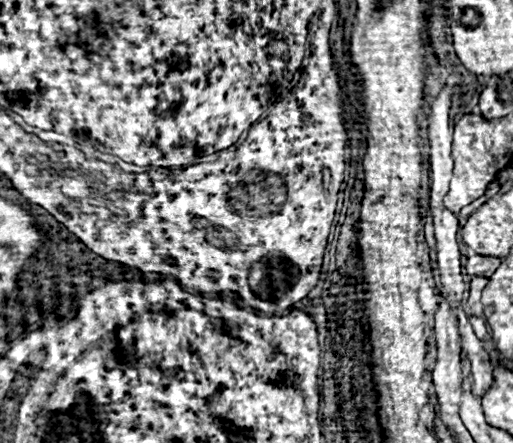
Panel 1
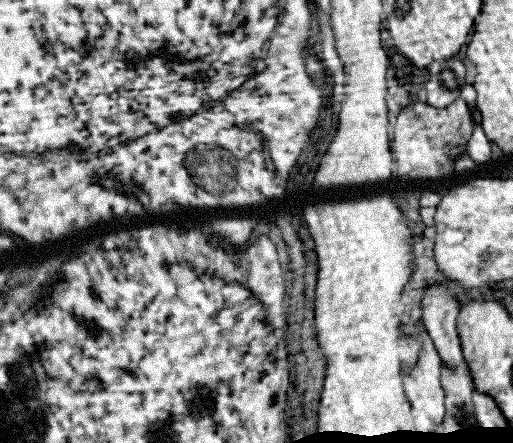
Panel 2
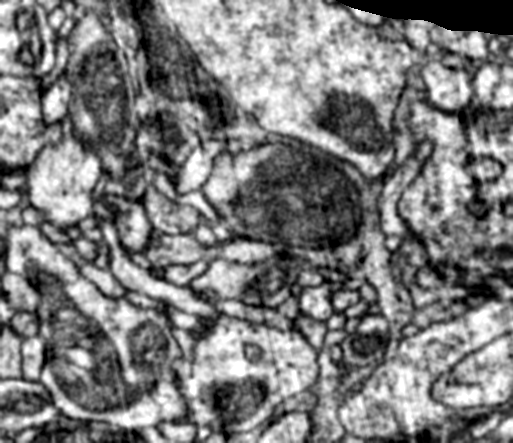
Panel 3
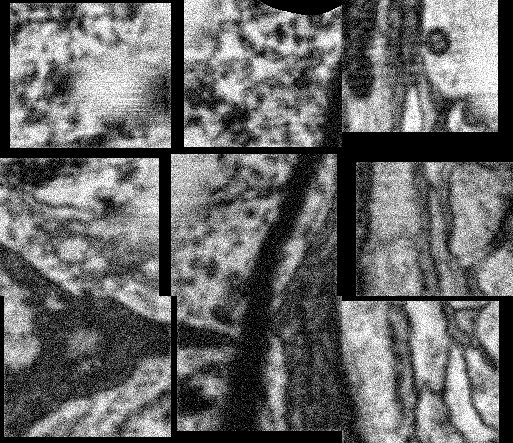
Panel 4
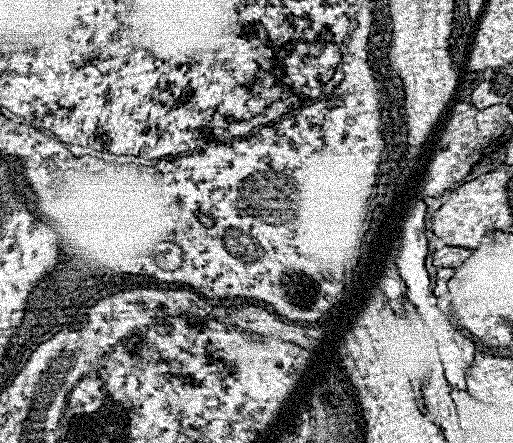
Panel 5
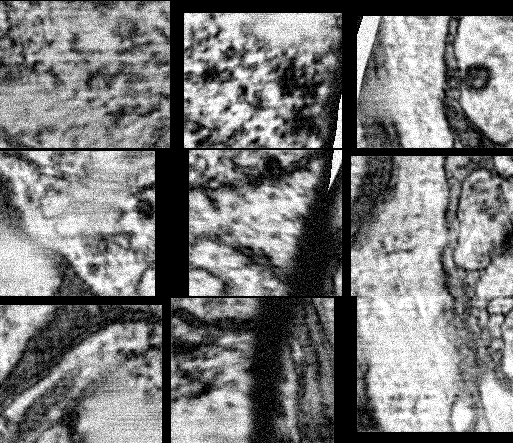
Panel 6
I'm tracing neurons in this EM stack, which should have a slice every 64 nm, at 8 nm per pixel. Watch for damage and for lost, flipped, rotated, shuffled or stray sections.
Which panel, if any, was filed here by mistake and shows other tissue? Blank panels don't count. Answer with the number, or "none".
3

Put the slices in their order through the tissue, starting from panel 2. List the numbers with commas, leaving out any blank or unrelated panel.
2, 6, 5, 1, 4

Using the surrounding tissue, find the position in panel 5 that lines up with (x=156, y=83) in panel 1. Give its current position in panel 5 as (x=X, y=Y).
(x=165, y=82)

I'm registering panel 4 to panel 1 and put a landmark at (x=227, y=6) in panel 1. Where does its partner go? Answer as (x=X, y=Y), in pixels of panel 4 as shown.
(x=294, y=70)

